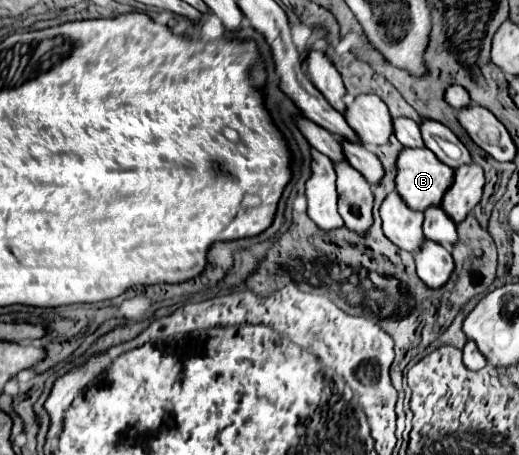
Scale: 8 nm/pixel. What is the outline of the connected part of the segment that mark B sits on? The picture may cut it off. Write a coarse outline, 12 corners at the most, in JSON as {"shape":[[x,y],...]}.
{"shape":[[402,149],[396,191],[408,207],[440,205],[454,172],[430,149]]}

